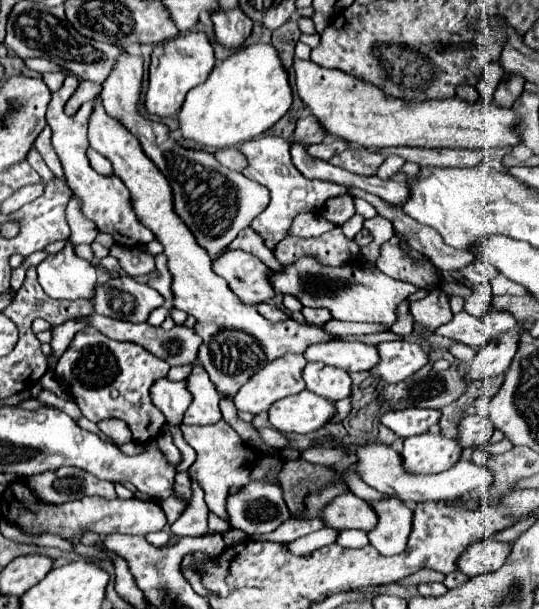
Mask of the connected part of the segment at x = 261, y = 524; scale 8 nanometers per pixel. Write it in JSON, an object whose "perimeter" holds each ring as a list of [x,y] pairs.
{"perimeter":[[[253,480],[227,500],[229,524],[247,536],[273,532],[291,518],[283,500],[283,488],[269,480]]]}

